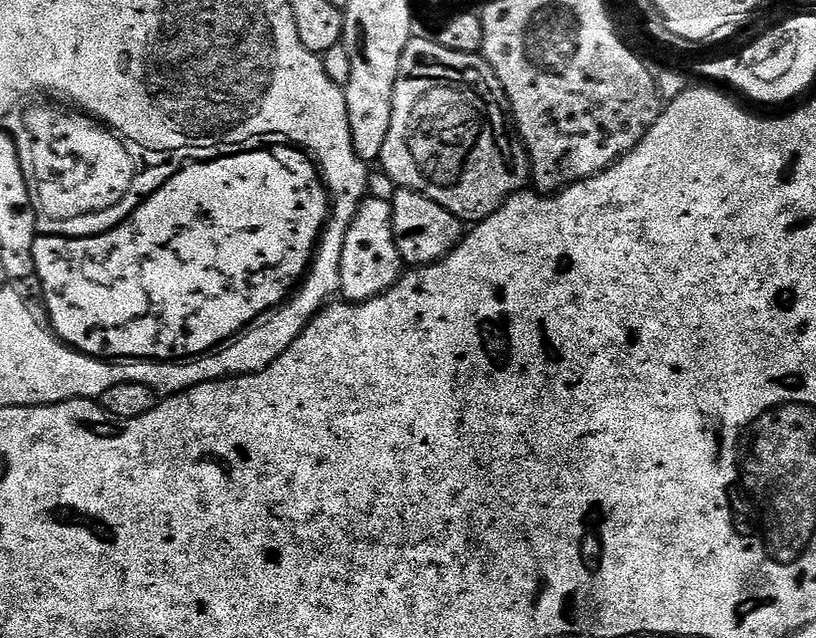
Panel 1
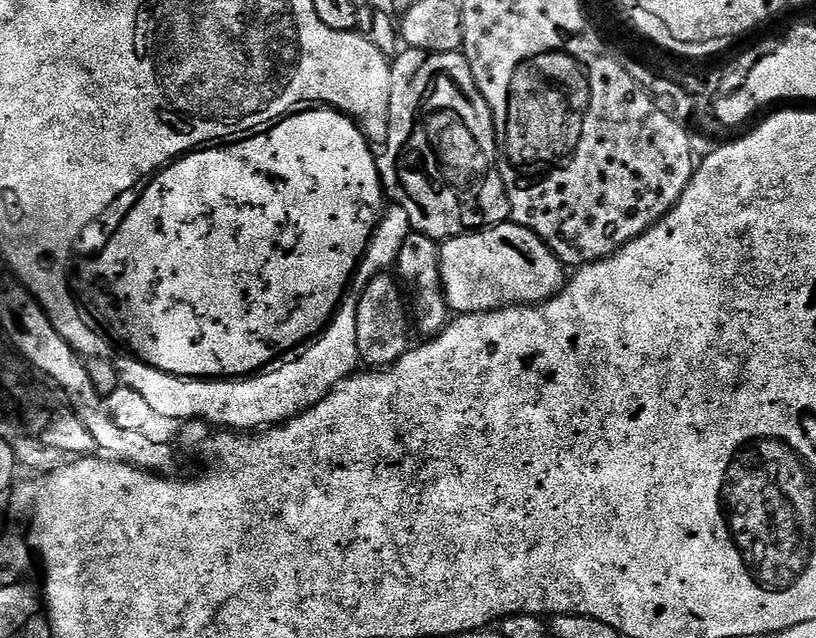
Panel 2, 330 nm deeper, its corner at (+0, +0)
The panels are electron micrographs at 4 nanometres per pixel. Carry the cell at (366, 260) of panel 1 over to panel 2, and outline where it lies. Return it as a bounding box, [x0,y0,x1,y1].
[358,274,410,370]

